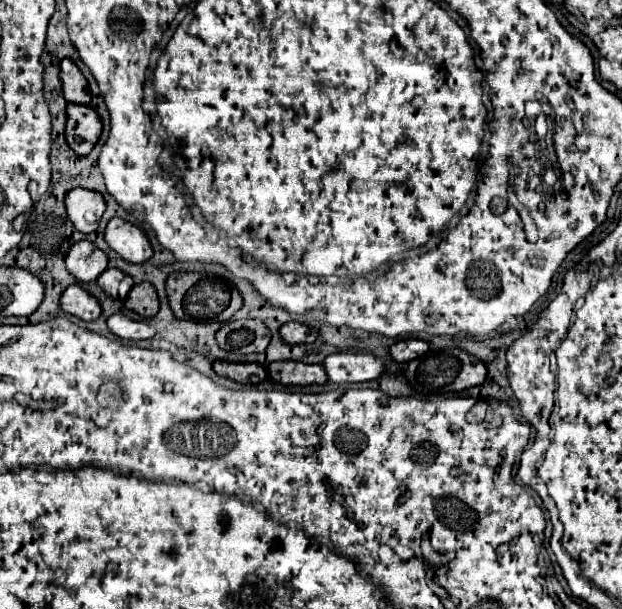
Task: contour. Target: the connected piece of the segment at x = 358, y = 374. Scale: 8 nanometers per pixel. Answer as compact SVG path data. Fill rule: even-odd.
M333 353L323 365L333 383L373 381L385 371L385 363L371 353Z

